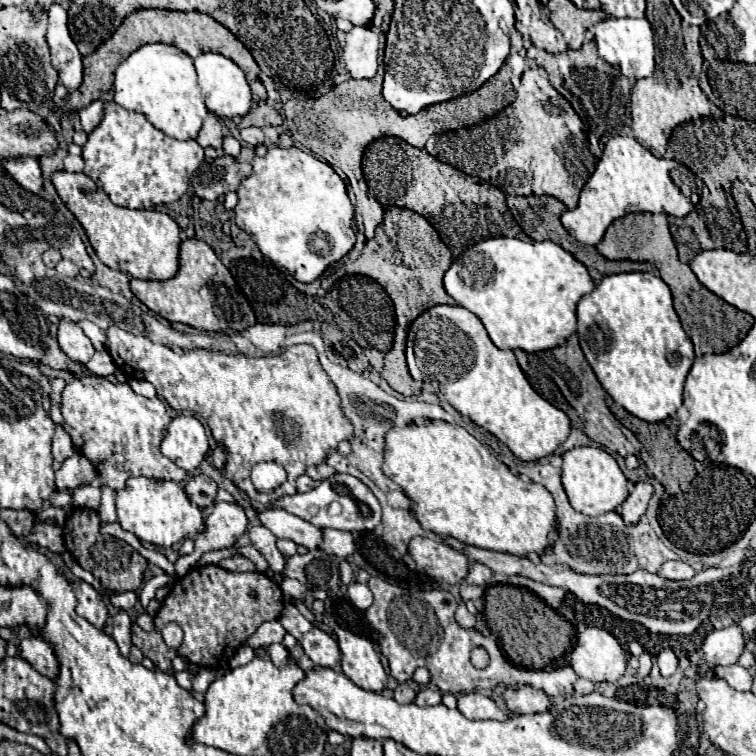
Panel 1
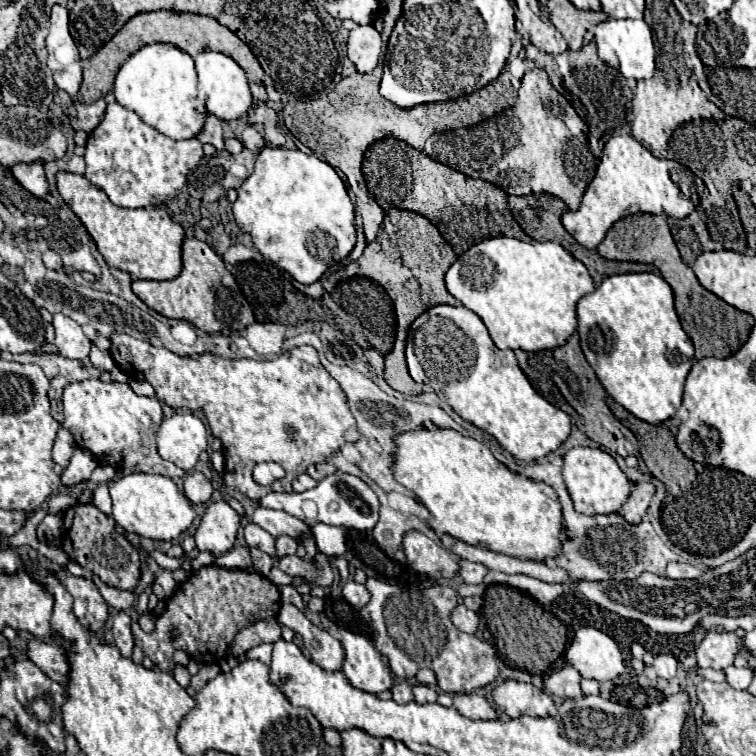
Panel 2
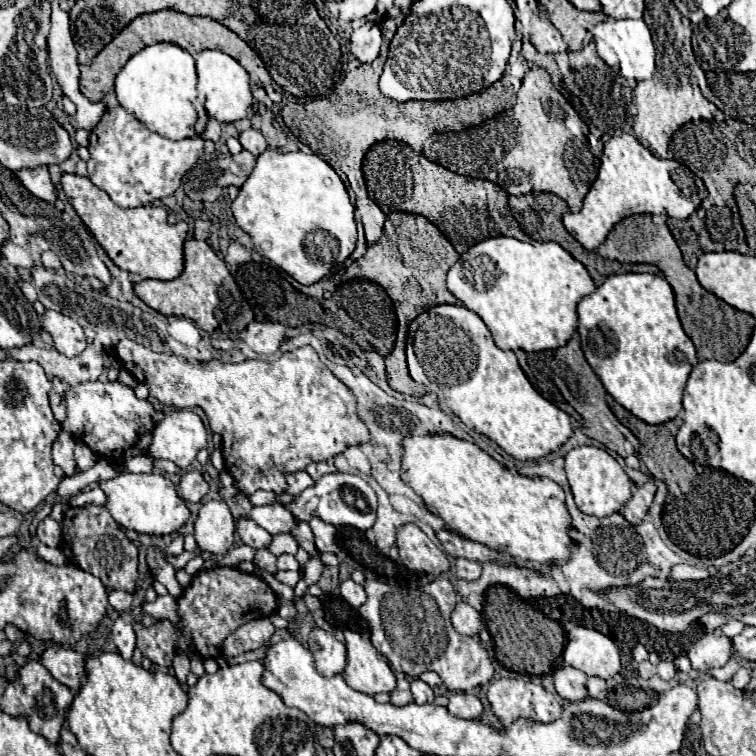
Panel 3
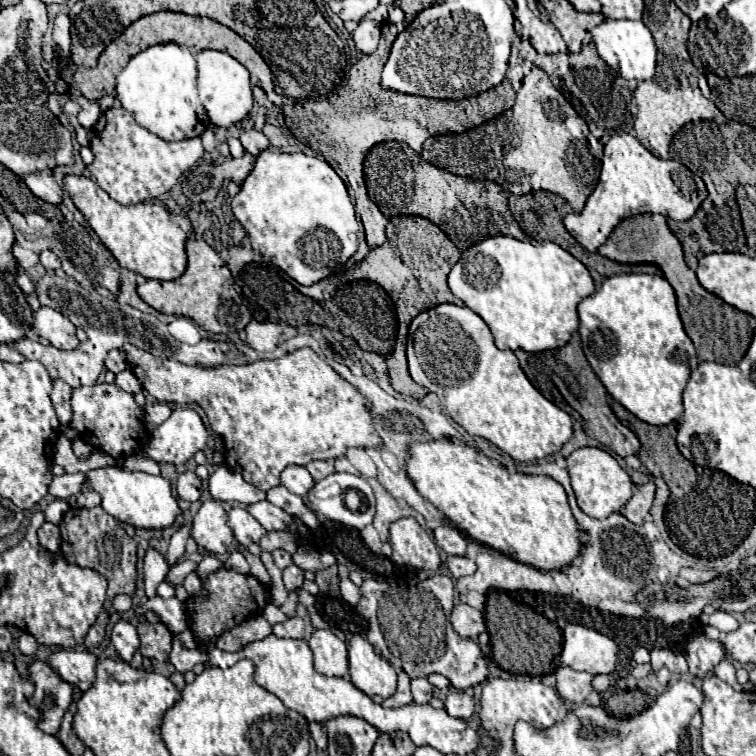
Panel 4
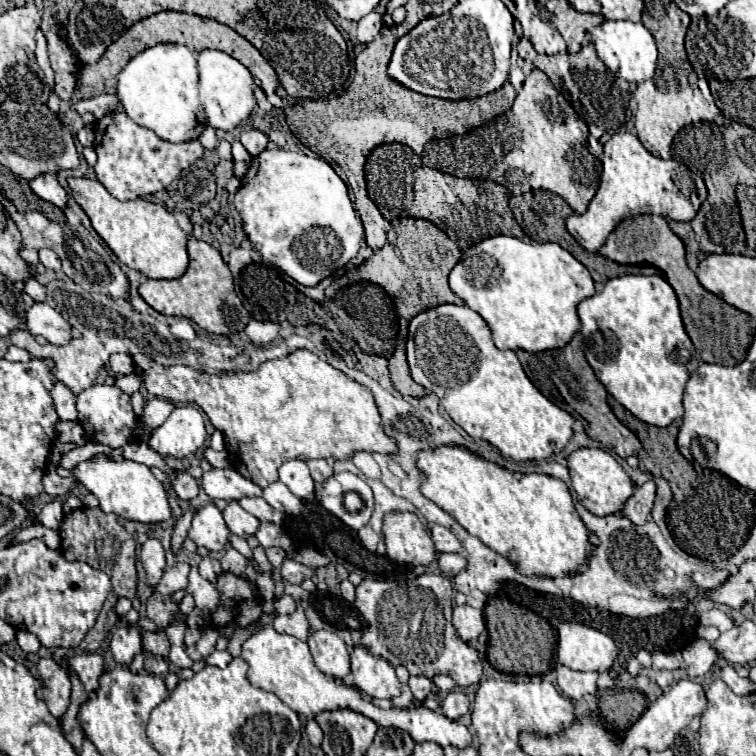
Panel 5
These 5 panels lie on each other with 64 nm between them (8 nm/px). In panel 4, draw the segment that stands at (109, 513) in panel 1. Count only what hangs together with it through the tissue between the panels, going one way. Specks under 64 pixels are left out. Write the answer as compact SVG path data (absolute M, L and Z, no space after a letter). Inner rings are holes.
M82 492L76 500L76 506L84 506L84 508L94 508L94 506L100 506L100 496L96 492Z

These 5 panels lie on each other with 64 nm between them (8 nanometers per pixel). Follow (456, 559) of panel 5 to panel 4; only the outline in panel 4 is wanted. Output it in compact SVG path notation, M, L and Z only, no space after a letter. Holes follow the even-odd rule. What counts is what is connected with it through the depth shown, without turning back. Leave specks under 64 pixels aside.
M448 556L444 564L446 564L448 572L450 572L454 578L468 576L468 574L474 574L474 572L476 572L474 560L470 560L470 558L466 558L466 556Z

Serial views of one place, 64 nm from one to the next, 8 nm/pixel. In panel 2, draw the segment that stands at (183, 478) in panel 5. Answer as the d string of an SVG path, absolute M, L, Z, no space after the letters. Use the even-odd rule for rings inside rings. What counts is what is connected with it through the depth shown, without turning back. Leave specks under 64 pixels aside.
M194 470L184 478L184 496L192 504L204 504L212 496L212 492L214 492L214 488L202 472Z

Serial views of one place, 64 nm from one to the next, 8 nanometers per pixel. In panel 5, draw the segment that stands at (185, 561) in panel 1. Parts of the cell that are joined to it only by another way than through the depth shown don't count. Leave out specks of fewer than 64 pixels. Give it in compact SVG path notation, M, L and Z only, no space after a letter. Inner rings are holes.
M214 504L200 508L192 518L188 538L194 540L196 546L204 546L210 552L224 550L228 544L228 528L222 518L222 512Z

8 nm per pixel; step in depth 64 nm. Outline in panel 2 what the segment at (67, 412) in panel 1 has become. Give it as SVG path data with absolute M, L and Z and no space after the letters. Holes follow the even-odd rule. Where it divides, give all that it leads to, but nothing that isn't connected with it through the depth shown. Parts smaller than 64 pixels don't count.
M84 380L76 382L64 388L62 394L64 402L64 422L62 426L74 436L76 444L90 450L100 464L110 464L116 468L118 478L132 474L132 472L150 472L150 474L160 474L168 478L180 478L184 476L184 470L180 470L176 464L164 460L156 452L156 430L164 420L162 406L156 398L146 398L146 396L136 396L134 390L128 384L120 382L102 382L102 380Z

